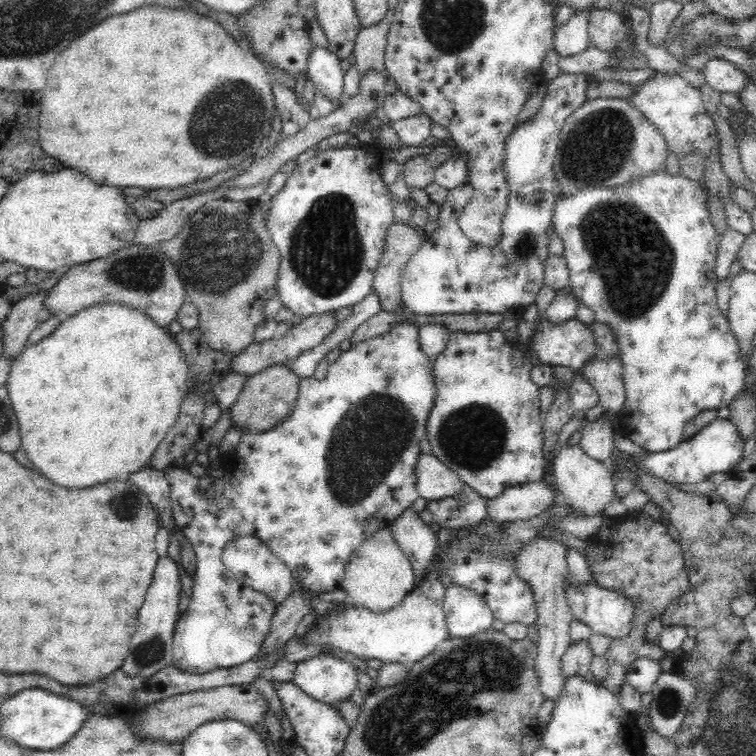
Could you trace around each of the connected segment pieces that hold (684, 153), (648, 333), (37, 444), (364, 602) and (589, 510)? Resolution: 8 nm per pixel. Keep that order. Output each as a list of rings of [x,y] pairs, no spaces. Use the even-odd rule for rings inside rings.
[[[654,71],[645,82],[634,84],[634,92],[625,101],[631,104],[632,108],[635,108],[662,135],[668,155],[674,154],[682,163],[682,160],[686,160],[688,156],[699,154],[706,163],[710,156],[720,156],[720,134],[716,129],[716,122],[712,119],[713,115],[703,106],[700,96],[699,88],[690,84],[680,73]]]
[[[662,170],[662,172],[658,172],[658,174],[642,176],[642,178],[634,180],[634,182],[630,182],[630,184],[626,184],[626,186],[618,186],[618,188],[604,188],[603,186],[581,186],[576,189],[575,192],[572,192],[571,194],[565,194],[564,200],[560,200],[560,202],[556,204],[556,208],[554,208],[554,216],[552,216],[553,230],[558,235],[560,235],[560,237],[562,237],[562,240],[564,241],[563,255],[564,257],[566,257],[566,263],[568,263],[568,267],[570,267],[570,288],[572,288],[574,294],[578,296],[579,300],[583,304],[592,309],[596,321],[604,323],[604,325],[610,327],[610,330],[614,335],[619,350],[619,355],[616,356],[616,358],[621,364],[621,375],[623,380],[625,397],[624,402],[621,404],[619,412],[616,414],[616,417],[618,418],[618,430],[624,436],[628,437],[637,447],[640,447],[642,451],[645,451],[647,453],[665,452],[669,449],[676,448],[676,446],[682,443],[684,440],[683,435],[685,432],[685,426],[688,424],[688,422],[692,421],[700,411],[724,408],[724,406],[728,407],[729,404],[732,402],[734,396],[742,391],[742,386],[744,386],[744,384],[747,383],[750,379],[748,371],[744,367],[744,362],[741,361],[741,354],[739,353],[738,343],[736,342],[734,335],[730,332],[726,317],[724,317],[724,314],[722,313],[722,311],[720,311],[720,309],[718,309],[715,303],[716,299],[714,296],[714,285],[718,281],[718,278],[716,276],[716,273],[714,272],[714,261],[716,244],[721,236],[719,236],[715,232],[710,222],[710,219],[708,219],[708,213],[706,212],[706,209],[704,209],[704,200],[707,197],[706,191],[702,193],[700,189],[696,189],[697,185],[701,185],[702,189],[704,187],[702,185],[702,181],[688,180],[683,176],[671,177],[670,175],[668,175],[668,173],[666,173],[665,170]]]
[[[98,304],[92,305],[76,316],[70,316],[60,326],[44,337],[40,342],[27,346],[20,355],[11,361],[8,374],[7,395],[16,415],[20,432],[21,449],[28,456],[34,470],[38,470],[42,476],[52,480],[56,486],[82,490],[96,484],[105,484],[112,480],[128,480],[128,476],[147,469],[152,461],[154,452],[165,440],[166,434],[173,428],[180,414],[180,407],[188,392],[188,369],[185,354],[178,343],[166,328],[160,328],[151,318],[145,314],[132,310],[124,304]]]
[[[385,526],[364,540],[350,556],[340,588],[346,592],[346,603],[368,609],[374,614],[384,614],[400,606],[417,585],[410,562],[404,557],[392,529]]]
[[[566,445],[555,459],[554,471],[559,493],[563,497],[565,504],[578,516],[602,515],[615,497],[609,466],[584,455],[578,445],[574,447]]]

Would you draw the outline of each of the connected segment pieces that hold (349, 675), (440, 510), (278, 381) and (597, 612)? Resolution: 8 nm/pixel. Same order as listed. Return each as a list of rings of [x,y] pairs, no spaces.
[[[319,654],[297,663],[293,683],[312,701],[325,704],[340,713],[340,704],[350,701],[352,692],[358,688],[358,673],[350,661],[342,657]]]
[[[468,486],[462,495],[428,502],[427,507],[438,529],[467,528],[486,520],[486,499]]]
[[[275,364],[248,377],[235,403],[231,406],[231,418],[236,430],[268,432],[278,423],[284,421],[294,408],[300,392],[301,378],[292,371],[290,365]]]
[[[597,583],[586,586],[565,586],[566,600],[574,619],[584,621],[591,628],[592,633],[603,634],[610,638],[626,638],[632,632],[634,624],[634,605],[632,601],[616,591],[602,588]]]

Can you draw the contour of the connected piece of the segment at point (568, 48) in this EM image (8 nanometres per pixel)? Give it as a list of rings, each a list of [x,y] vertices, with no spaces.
[[[580,11],[563,26],[556,27],[553,31],[553,48],[556,54],[566,58],[586,50],[591,44],[589,23],[589,16]]]

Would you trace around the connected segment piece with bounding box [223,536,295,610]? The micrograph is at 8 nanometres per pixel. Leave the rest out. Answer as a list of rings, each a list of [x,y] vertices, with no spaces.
[[[238,536],[230,540],[223,548],[223,564],[233,578],[241,580],[244,585],[259,592],[261,596],[268,597],[273,602],[275,610],[294,594],[295,579],[292,569],[254,536]]]

